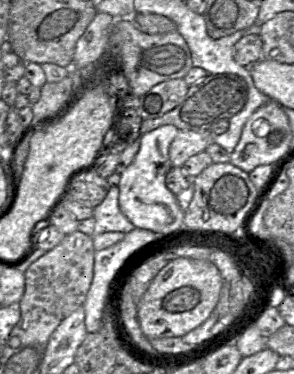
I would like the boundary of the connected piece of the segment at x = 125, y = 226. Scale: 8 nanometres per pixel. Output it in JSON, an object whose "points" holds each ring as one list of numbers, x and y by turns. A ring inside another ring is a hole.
{"points":[[110,186,103,201,93,209,92,217,95,219,93,236,105,232,128,233,135,228,121,212,118,198,118,186]]}

